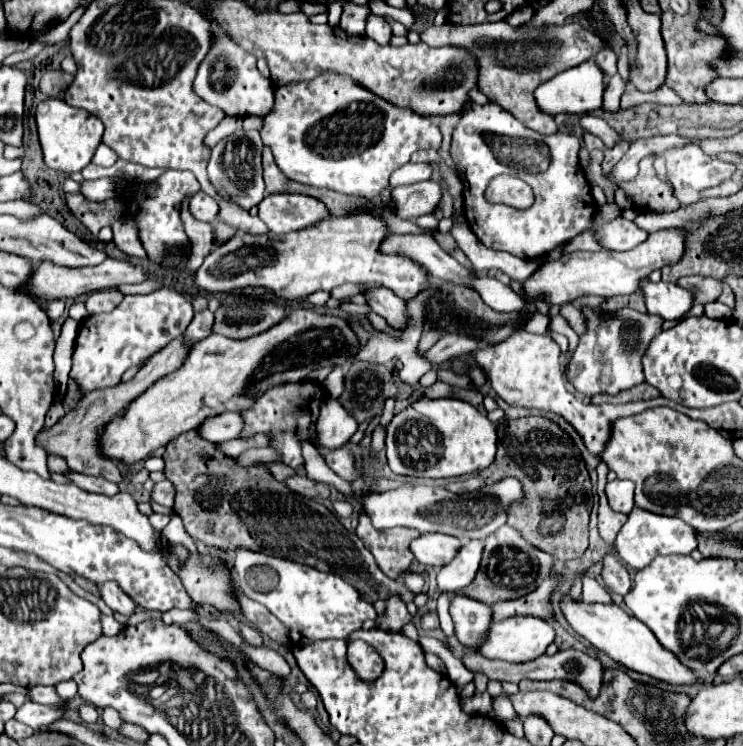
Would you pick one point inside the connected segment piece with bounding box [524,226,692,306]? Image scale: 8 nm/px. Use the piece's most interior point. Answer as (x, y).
(578, 274)

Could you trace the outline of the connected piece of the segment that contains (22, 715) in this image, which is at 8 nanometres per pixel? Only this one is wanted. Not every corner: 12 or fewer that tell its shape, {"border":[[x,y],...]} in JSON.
{"border":[[26,702],[16,720],[40,730],[62,718],[60,710]]}

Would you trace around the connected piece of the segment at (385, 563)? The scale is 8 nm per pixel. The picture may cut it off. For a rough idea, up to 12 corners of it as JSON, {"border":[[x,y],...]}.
{"border":[[360,514],[356,534],[396,580],[414,560],[408,528],[376,530]]}

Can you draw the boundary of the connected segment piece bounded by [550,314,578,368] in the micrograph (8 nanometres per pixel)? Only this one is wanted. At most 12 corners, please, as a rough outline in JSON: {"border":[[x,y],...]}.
{"border":[[562,314],[550,317],[550,330],[568,338],[564,368],[578,346],[578,334],[568,326]]}

